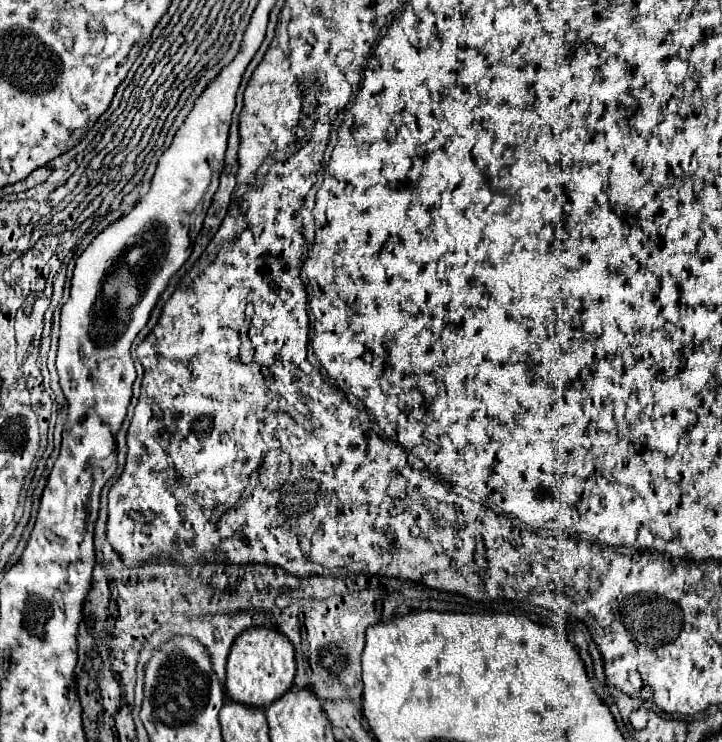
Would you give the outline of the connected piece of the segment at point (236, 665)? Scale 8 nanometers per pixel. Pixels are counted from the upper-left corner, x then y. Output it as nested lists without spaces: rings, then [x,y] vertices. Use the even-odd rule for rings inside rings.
[[[256,626],[240,634],[240,638],[236,638],[236,646],[230,650],[226,664],[226,696],[234,702],[242,702],[244,706],[270,706],[292,688],[294,672],[296,662],[292,644],[278,630]]]

